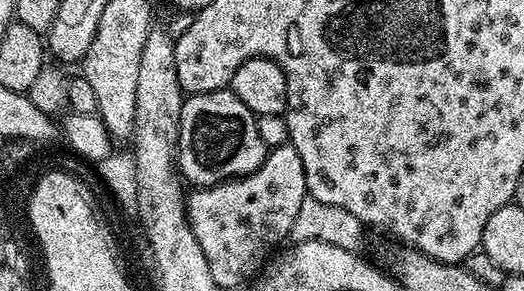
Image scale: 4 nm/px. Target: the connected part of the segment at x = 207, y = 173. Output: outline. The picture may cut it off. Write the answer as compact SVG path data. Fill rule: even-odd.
M232 89L212 90L211 92L203 92L202 94L190 94L185 99L181 115L179 116L179 140L177 141L177 169L184 181L190 187L200 188L203 186L217 186L221 182L229 182L232 178L245 178L249 174L253 174L261 166L265 164L265 156L267 153L267 145L265 146L265 138L261 135L261 130L257 127L259 123L258 115L251 112L251 108L247 108L247 104L243 104L243 100L239 100L239 96L235 96Z

